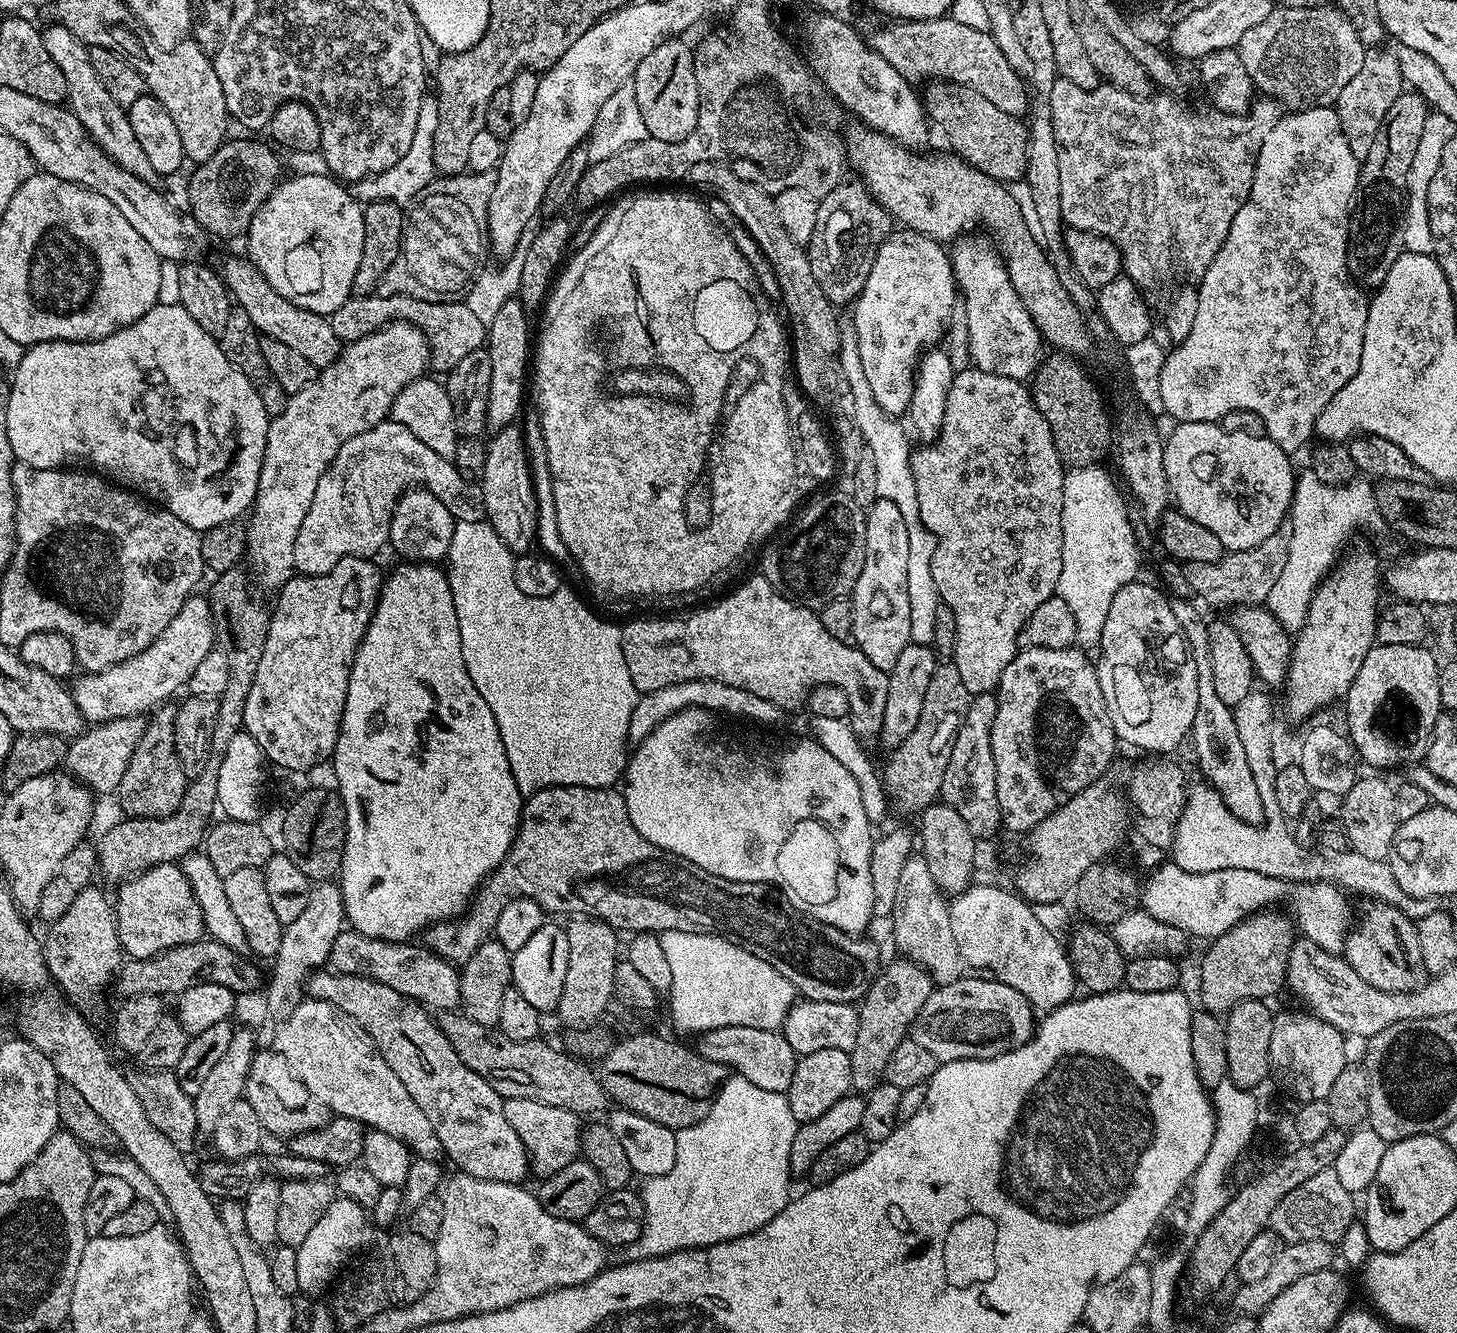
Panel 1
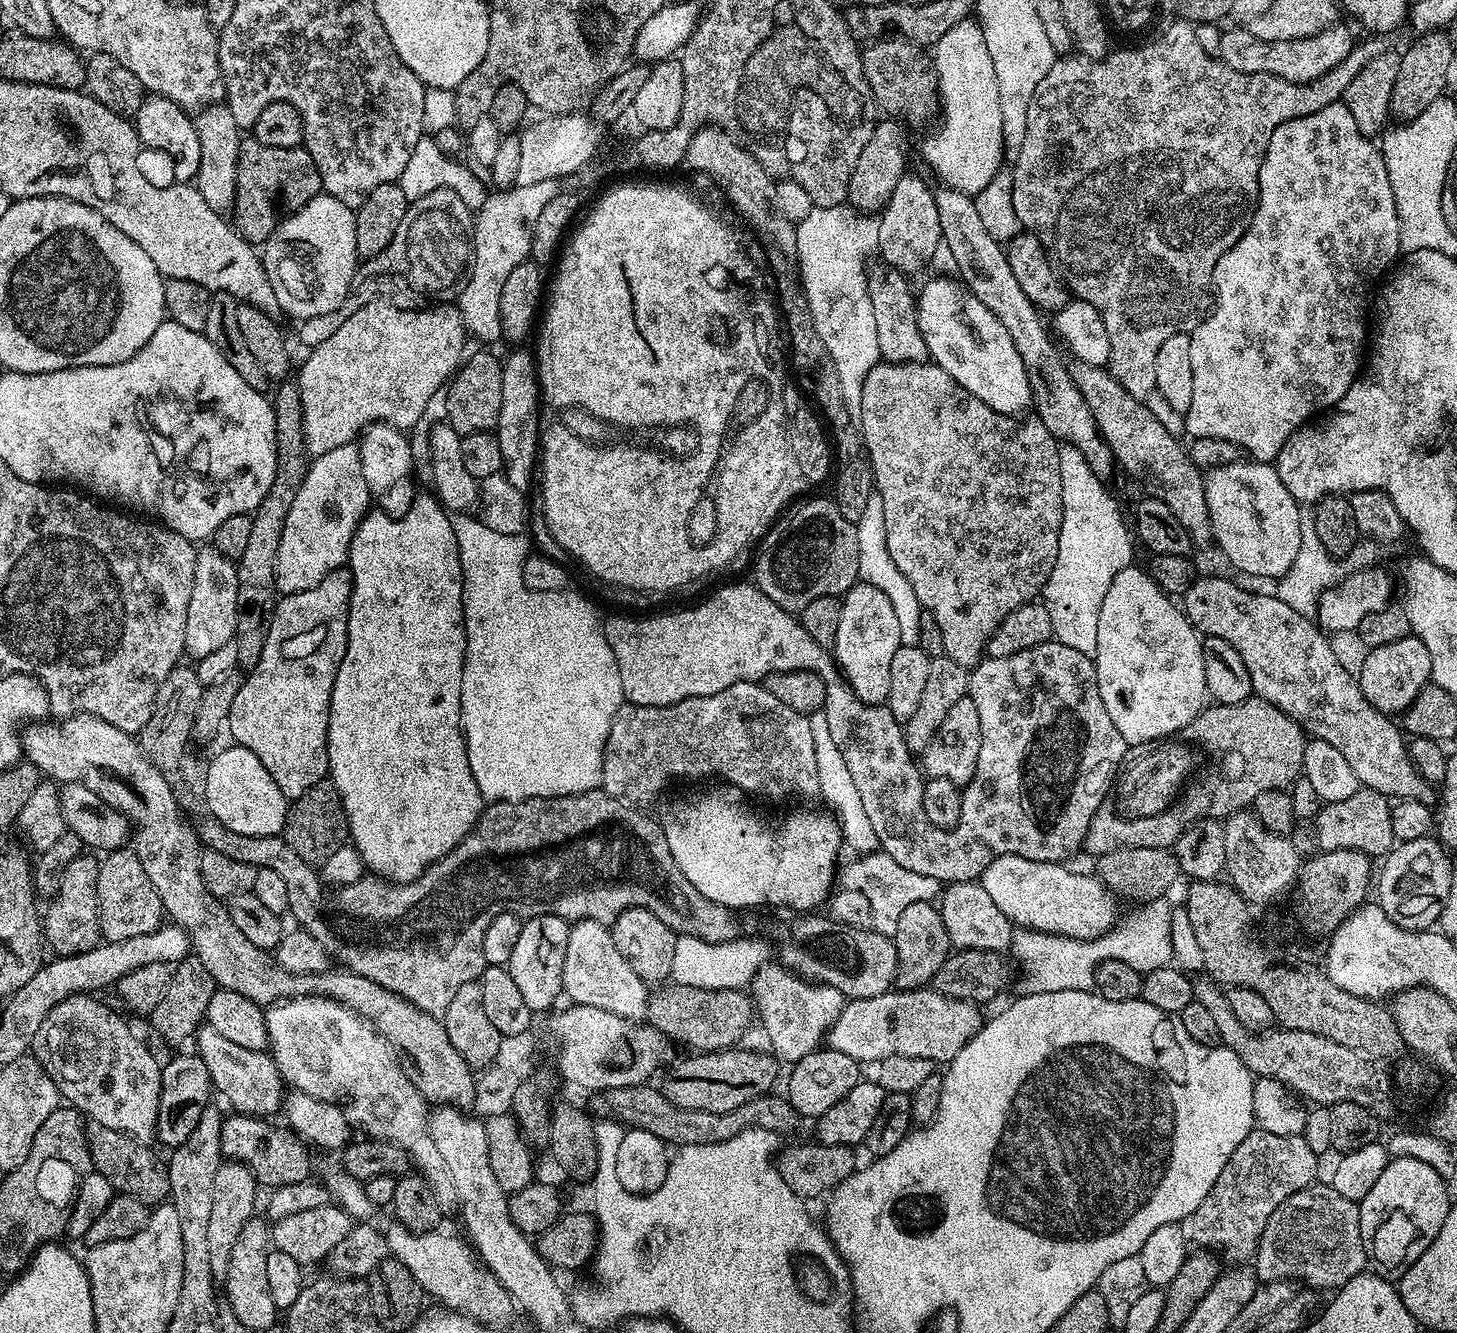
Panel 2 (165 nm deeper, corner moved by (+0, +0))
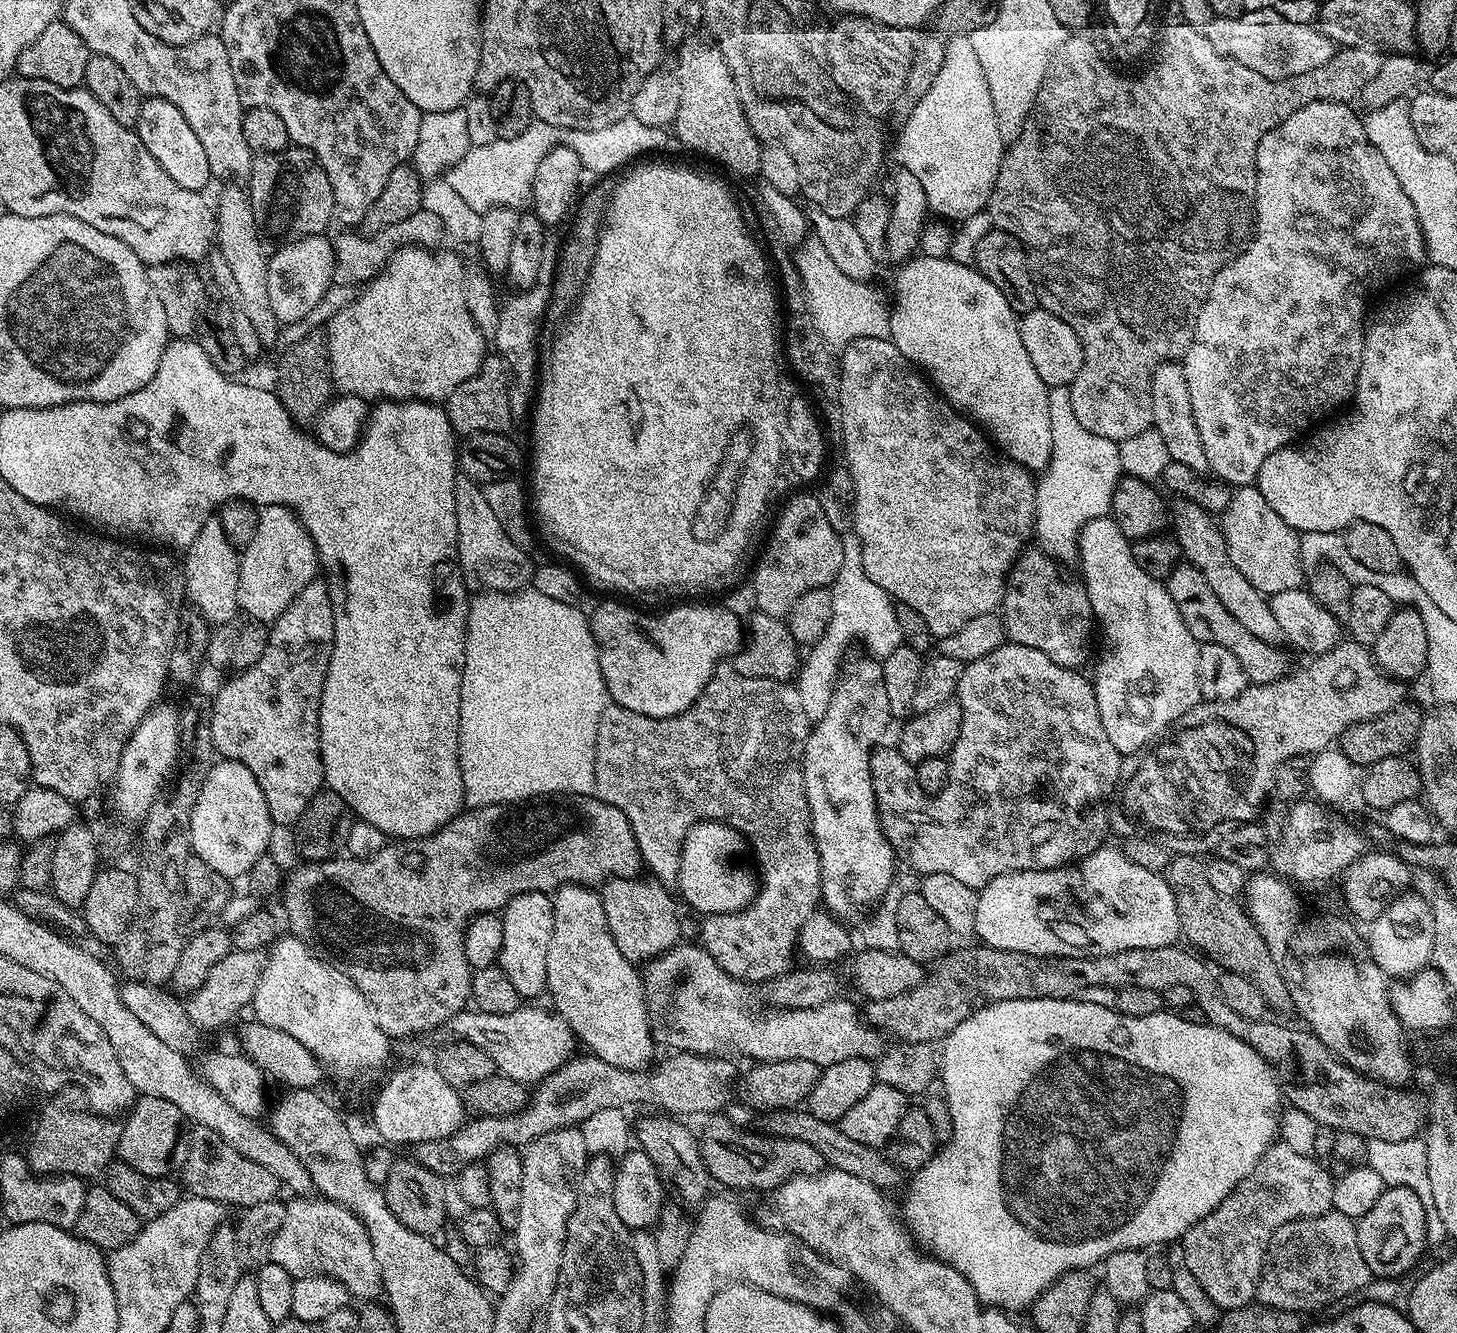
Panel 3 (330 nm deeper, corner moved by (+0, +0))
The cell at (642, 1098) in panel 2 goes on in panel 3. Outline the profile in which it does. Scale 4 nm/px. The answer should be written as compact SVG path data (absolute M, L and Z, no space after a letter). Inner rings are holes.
M777 1109L767 1113L767 1133L771 1136L794 1138L795 1140L807 1142L814 1146L822 1154L825 1163L833 1170L848 1173L854 1178L861 1178L862 1181L870 1182L877 1189L883 1192L891 1192L904 1184L904 1174L896 1164L884 1155L879 1149L866 1146L847 1137L842 1133L839 1125L833 1121L818 1119L803 1109Z

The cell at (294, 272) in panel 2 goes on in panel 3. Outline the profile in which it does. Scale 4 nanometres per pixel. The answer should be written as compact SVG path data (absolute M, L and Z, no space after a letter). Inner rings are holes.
M324 234L307 236L277 247L269 255L266 290L270 290L270 307L281 325L298 322L298 318L306 318L306 314L310 314L310 310L318 306L322 294L326 294L326 290L332 287L336 259L332 240L326 237Z

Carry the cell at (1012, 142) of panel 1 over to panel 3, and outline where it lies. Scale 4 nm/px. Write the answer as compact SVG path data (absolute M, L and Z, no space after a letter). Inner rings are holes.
M844 14L839 19L840 21L837 24L833 23L829 30L832 54L828 58L828 67L832 69L834 82L846 93L849 100L858 104L869 116L887 117L896 105L896 95L902 90L906 82L906 73L910 70L913 33L906 28L891 28L879 24L877 20L869 20L867 16Z

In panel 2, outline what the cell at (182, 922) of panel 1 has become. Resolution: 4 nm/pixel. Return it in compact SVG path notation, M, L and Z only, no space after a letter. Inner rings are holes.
M131 850L109 852L100 860L98 870L98 910L100 911L100 935L105 941L134 938L138 934L150 934L162 927L166 913L154 882L146 878L142 862Z

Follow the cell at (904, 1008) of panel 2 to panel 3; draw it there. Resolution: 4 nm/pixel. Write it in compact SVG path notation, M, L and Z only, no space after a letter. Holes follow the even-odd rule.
M692 942L675 944L658 958L647 961L642 968L649 1030L657 1045L665 1044L672 1052L692 1052L695 1056L749 1056L752 1062L806 1058L806 1062L819 1064L821 1069L828 1068L834 1062L846 1062L846 1058L875 1061L885 1047L885 1037L868 1023L861 1009L859 1012L847 998L831 1000L806 1010L765 1006L761 997L752 993L751 983L726 974L726 970L722 970L722 966L718 966L718 962L714 962L712 955L699 943L688 943Z

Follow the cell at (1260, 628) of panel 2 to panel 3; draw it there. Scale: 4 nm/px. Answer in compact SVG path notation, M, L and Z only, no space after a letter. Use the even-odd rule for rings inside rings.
M1177 564L1175 570L1166 578L1166 587L1192 637L1200 644L1226 646L1226 650L1230 650L1230 654L1234 654L1234 658L1242 662L1242 670L1246 670L1251 683L1269 684L1289 671L1287 654L1276 648L1280 646L1250 634L1250 630L1246 630L1246 626L1242 626L1242 622L1238 622L1238 618L1234 618L1234 614L1230 614L1230 610L1222 606L1222 602L1218 602L1214 590L1210 590L1206 578L1202 578L1202 574L1193 564Z

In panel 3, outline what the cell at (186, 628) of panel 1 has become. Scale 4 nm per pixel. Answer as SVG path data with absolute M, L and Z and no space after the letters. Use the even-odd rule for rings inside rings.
M219 518L207 520L198 530L198 538L186 549L182 571L186 581L186 596L191 607L197 608L208 619L209 625L217 626L235 621L238 616L238 574L240 558L238 550L226 538Z

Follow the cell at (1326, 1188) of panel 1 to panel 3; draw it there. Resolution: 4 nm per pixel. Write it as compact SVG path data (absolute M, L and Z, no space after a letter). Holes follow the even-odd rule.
M1333 1210L1323 1212L1321 1216L1302 1218L1286 1222L1286 1226L1278 1226L1278 1230L1274 1230L1270 1238L1267 1252L1264 1253L1264 1275L1258 1282L1256 1300L1266 1306L1278 1306L1278 1310L1307 1314L1316 1312L1319 1308L1320 1311L1326 1310L1331 1303L1338 1302L1339 1299L1363 1293L1374 1277L1366 1266L1366 1258L1362 1258L1356 1225L1357 1221Z

